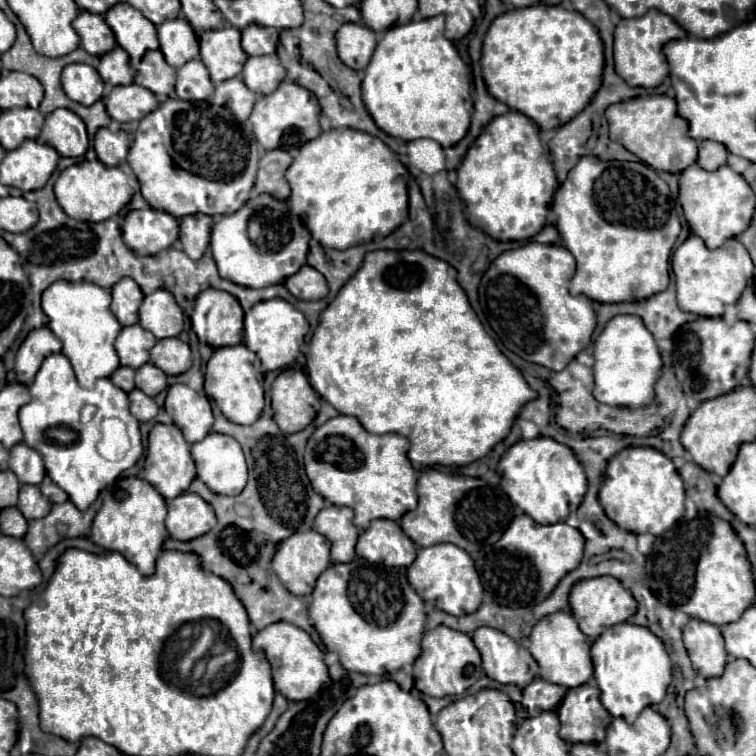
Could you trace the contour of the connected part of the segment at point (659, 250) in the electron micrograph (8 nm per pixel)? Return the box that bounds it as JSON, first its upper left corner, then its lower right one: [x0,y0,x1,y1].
[551,156,681,302]

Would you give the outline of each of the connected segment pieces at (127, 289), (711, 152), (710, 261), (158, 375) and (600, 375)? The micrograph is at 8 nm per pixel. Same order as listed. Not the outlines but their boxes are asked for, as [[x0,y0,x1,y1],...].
[[111,278,143,326],[697,140,727,170],[671,234,753,318],[135,362,167,398],[593,316,661,406]]

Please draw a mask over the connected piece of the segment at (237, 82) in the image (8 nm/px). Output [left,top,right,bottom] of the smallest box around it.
[219,78,257,122]

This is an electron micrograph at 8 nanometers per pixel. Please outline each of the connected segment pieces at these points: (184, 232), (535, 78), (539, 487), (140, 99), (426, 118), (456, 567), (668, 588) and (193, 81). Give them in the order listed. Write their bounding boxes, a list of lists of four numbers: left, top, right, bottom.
[[179,214,213,260],[481,6,603,130],[497,436,587,524],[105,84,157,122],[363,16,471,148],[407,544,483,616],[647,516,755,626],[175,60,213,100]]

